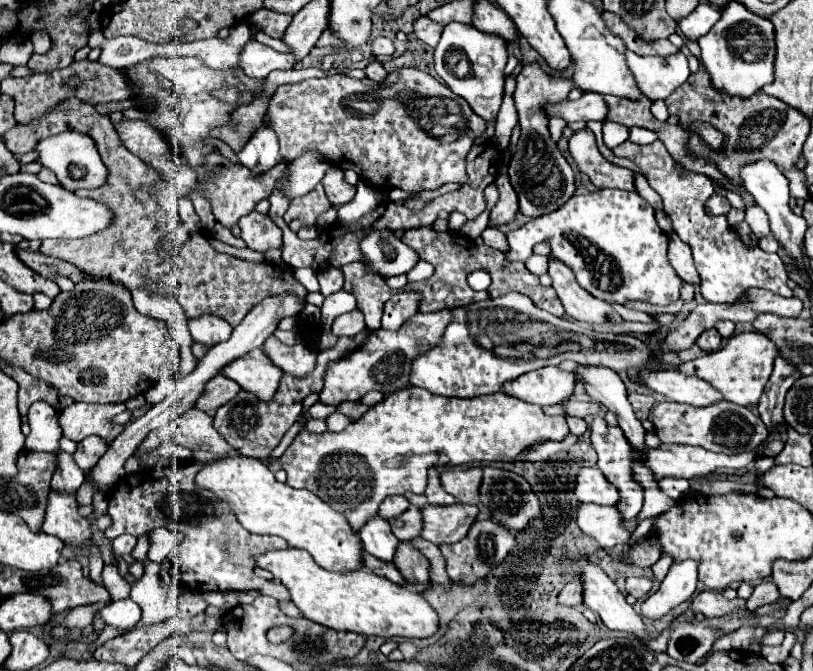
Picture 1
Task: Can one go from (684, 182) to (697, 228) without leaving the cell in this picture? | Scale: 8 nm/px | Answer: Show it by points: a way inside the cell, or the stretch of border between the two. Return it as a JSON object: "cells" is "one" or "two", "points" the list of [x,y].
{"cells":"one","points":[[686,224]]}

